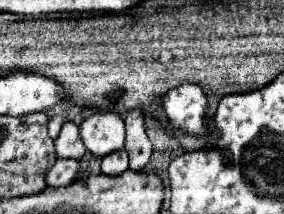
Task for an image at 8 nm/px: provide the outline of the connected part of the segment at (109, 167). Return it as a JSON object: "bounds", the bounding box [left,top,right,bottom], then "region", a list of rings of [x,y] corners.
{"bounds":[102,149,128,175],"region":[[[118,149],[106,157],[102,157],[102,173],[104,175],[120,175],[128,169],[128,153],[126,149]]]}

